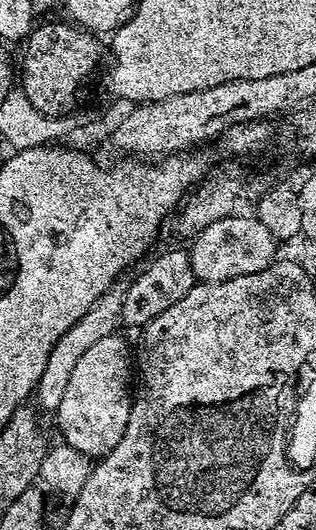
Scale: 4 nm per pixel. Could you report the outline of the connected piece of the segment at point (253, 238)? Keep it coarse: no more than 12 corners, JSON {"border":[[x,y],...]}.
{"border":[[255,216],[207,224],[187,253],[197,282],[263,272],[279,242]]}

